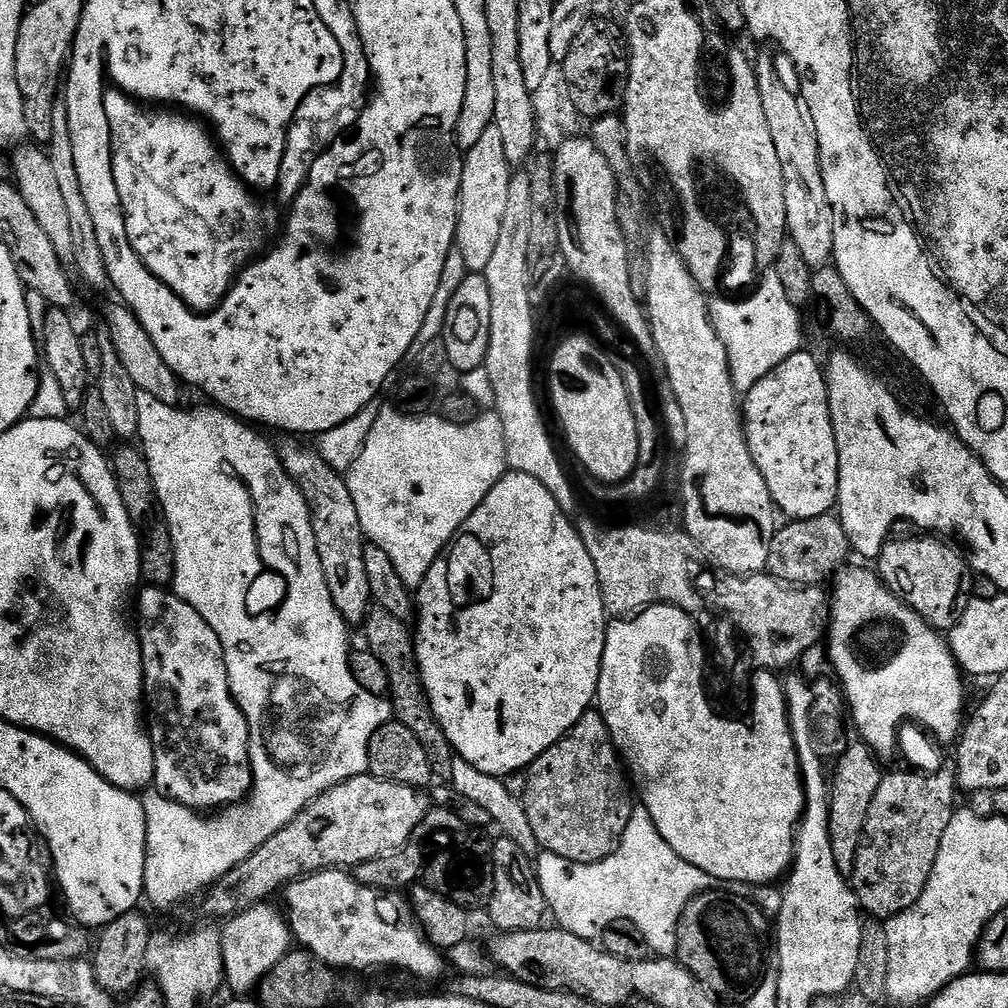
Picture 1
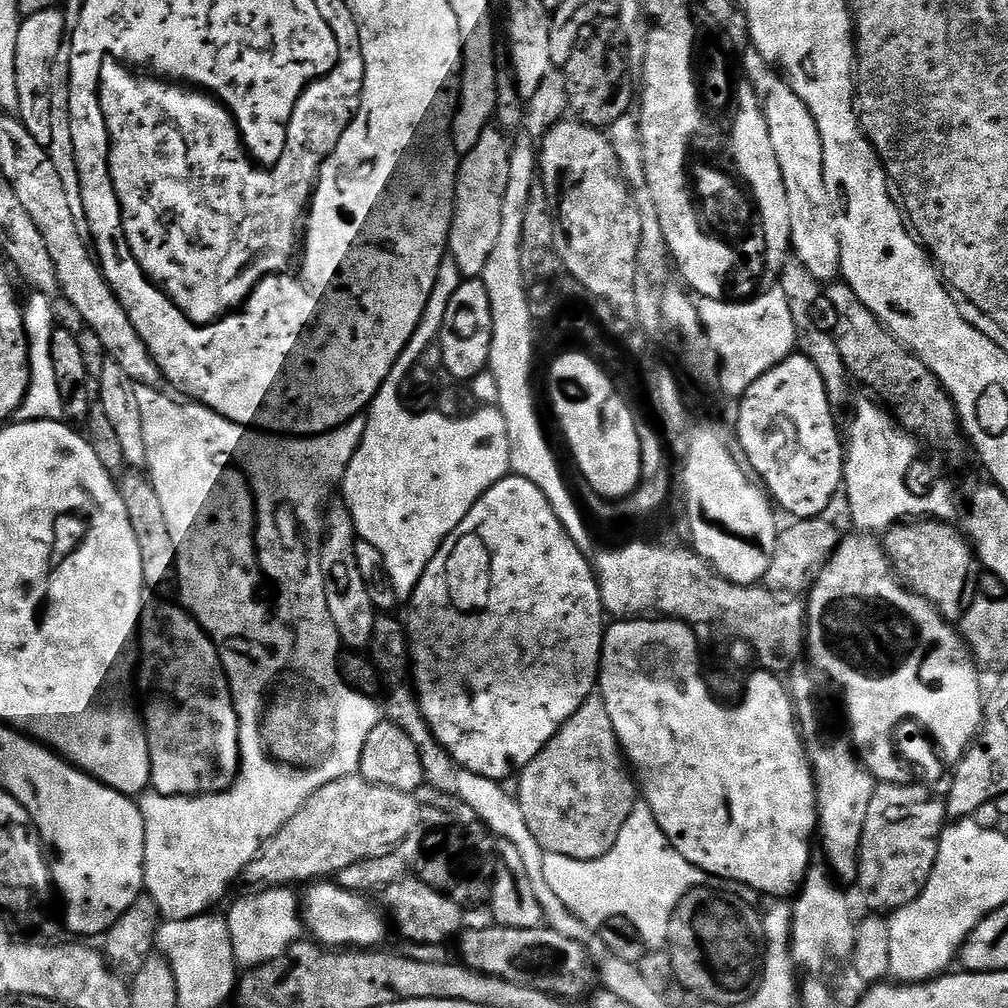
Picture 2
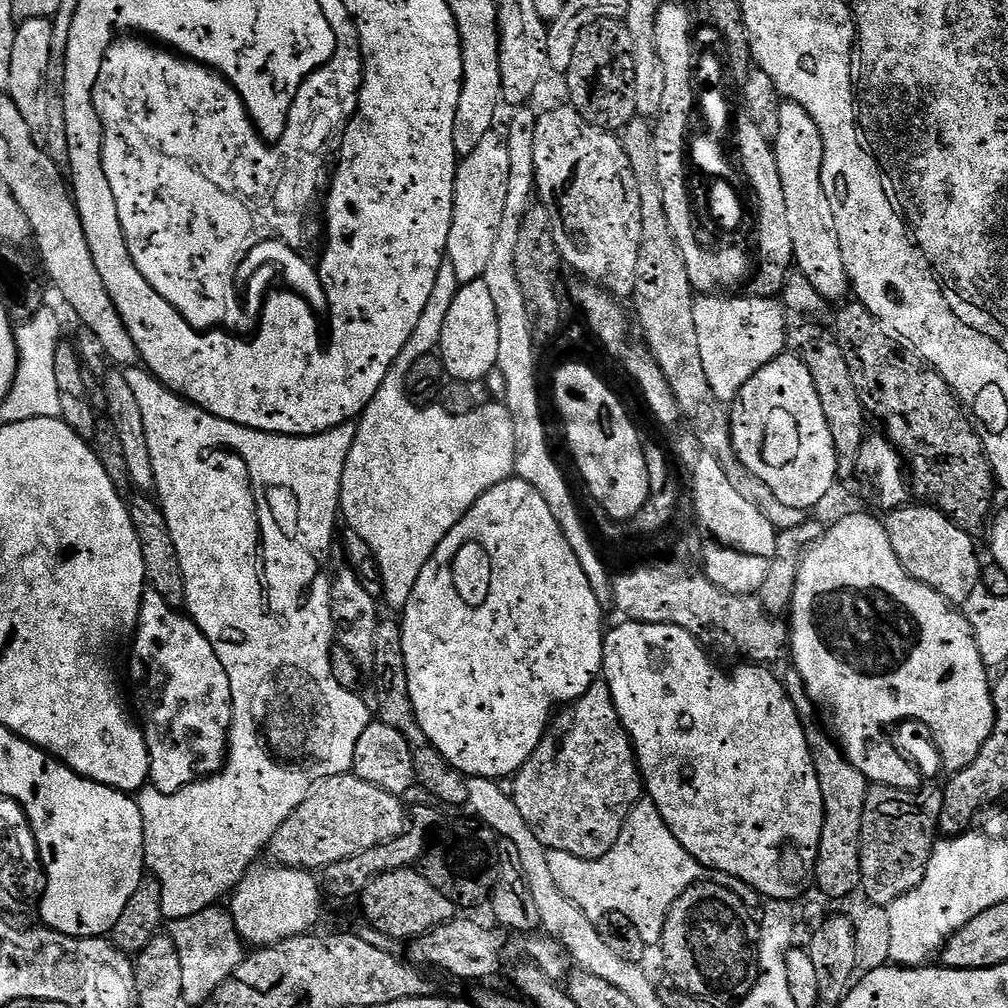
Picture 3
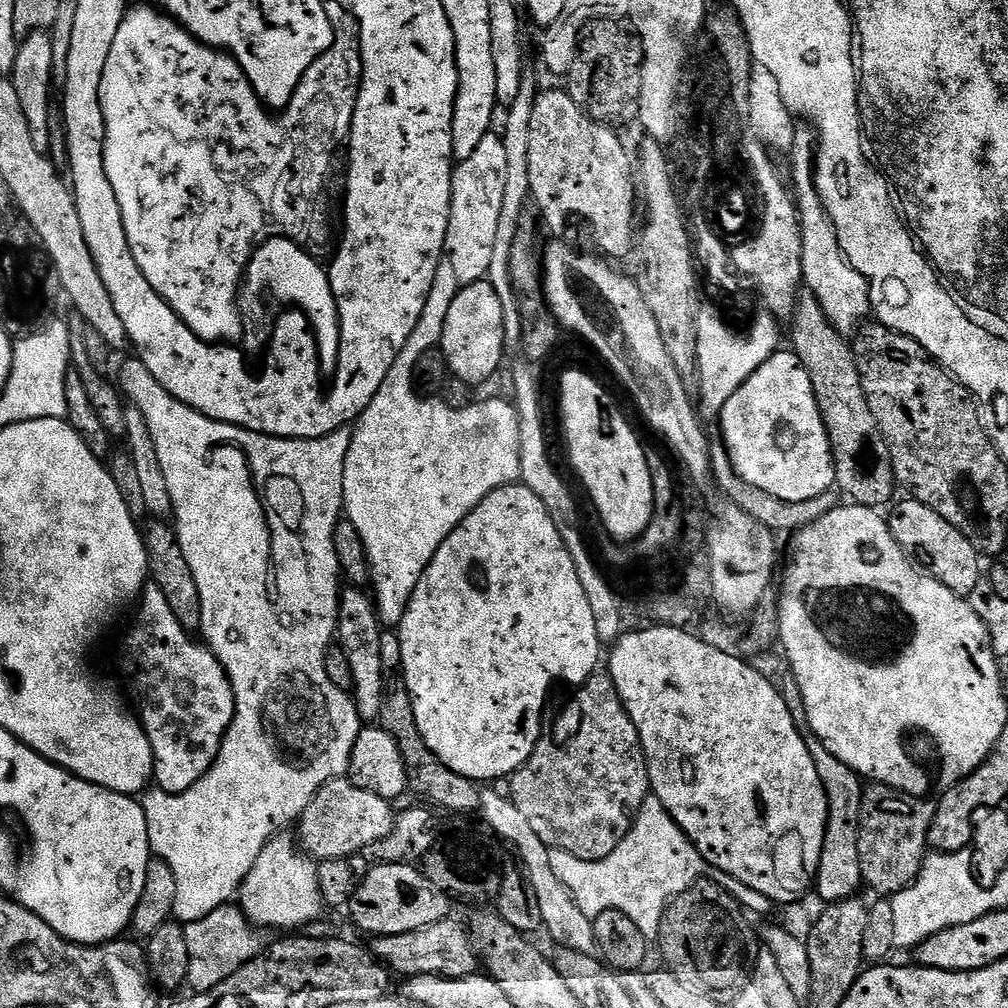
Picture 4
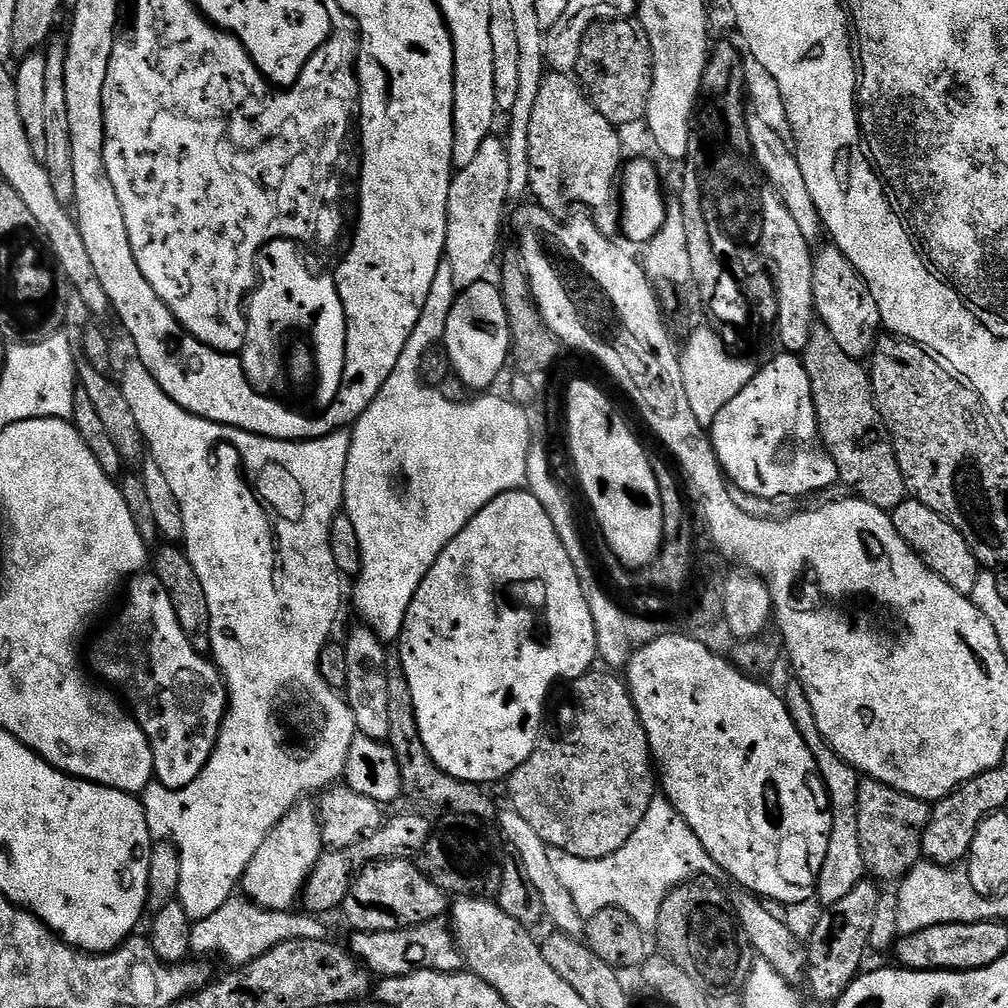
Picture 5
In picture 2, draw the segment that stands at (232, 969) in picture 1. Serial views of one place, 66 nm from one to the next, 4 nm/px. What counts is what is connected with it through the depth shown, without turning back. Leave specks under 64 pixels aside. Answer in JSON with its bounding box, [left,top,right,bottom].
[226,886,302,969]

